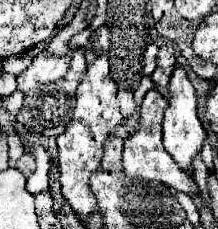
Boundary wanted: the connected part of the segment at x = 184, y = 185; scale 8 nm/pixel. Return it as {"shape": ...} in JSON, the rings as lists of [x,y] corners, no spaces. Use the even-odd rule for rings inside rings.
{"shape":[[[150,89],[142,101],[140,109],[140,129],[124,139],[124,153],[122,153],[122,165],[126,177],[136,177],[136,179],[148,179],[148,181],[158,181],[166,187],[174,187],[176,191],[186,191],[190,193],[197,209],[200,209],[200,199],[197,195],[196,183],[176,165],[176,161],[166,153],[162,145],[162,119],[166,111],[166,99],[156,91]]]}

